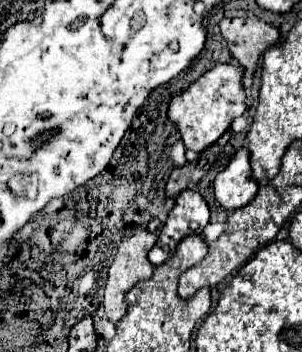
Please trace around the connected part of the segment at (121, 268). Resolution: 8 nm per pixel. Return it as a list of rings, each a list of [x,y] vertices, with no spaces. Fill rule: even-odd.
[[[139,230],[121,242],[105,286],[105,312],[113,324],[117,324],[125,314],[127,290],[139,280],[151,278],[153,264],[147,260],[147,252],[153,248],[155,240],[157,232]]]

